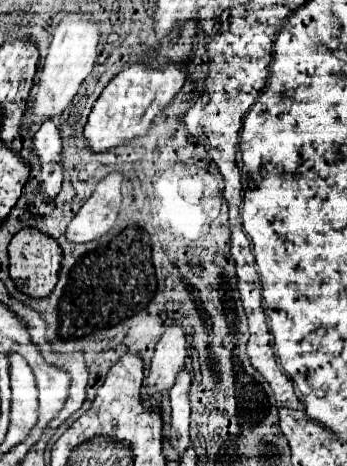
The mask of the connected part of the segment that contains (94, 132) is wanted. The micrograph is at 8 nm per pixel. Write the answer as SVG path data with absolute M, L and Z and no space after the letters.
M143 63L125 65L123 71L109 81L109 85L101 93L89 115L89 121L83 131L89 151L107 153L125 145L135 137L143 137L149 131L153 119L159 113L163 113L173 101L173 97L181 91L183 83L185 83L185 71L181 65L169 63L163 65L161 69L151 69L149 65Z

